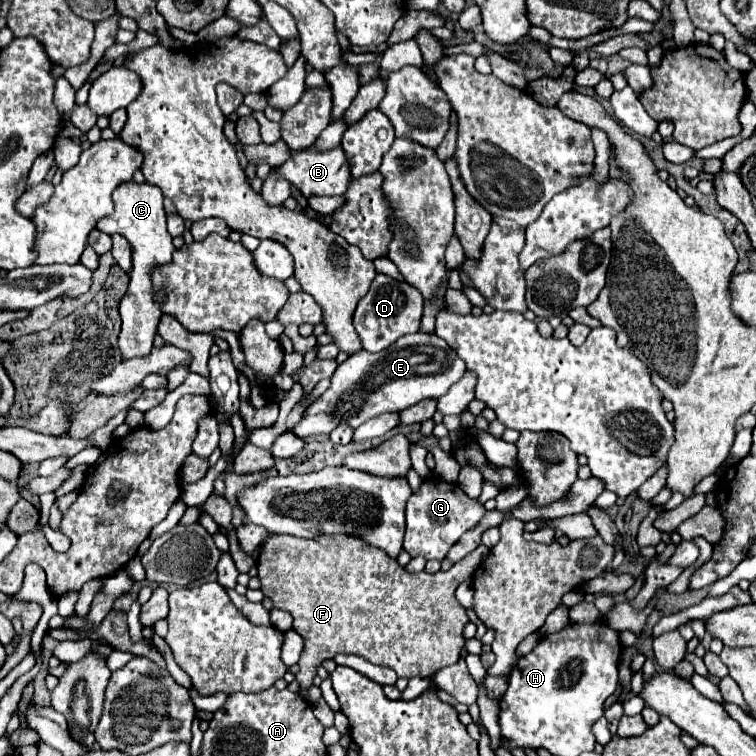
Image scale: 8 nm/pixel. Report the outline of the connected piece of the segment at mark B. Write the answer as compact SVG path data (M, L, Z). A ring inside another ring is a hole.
M314 147L296 151L282 167L278 167L280 175L284 175L302 195L344 195L350 183L350 165L342 151L342 147L334 147L328 151L318 151Z

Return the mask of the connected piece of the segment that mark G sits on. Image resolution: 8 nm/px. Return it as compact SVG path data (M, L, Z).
M422 479L422 485L416 493L410 495L406 503L406 533L404 533L404 549L410 557L422 555L424 559L442 561L448 549L472 527L478 525L482 515L486 513L484 505L476 499L470 499L458 483L448 483L444 479Z

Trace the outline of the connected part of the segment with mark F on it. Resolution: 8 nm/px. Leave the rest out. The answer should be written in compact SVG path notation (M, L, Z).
M268 535L260 545L260 555L256 563L258 577L250 578L248 587L262 589L264 597L268 597L276 609L288 611L292 615L292 629L304 639L304 651L298 661L300 671L296 675L302 691L312 687L312 679L322 661L334 659L334 655L338 653L360 655L374 665L394 669L398 677L426 679L434 677L436 671L460 659L460 649L464 647L462 629L468 623L468 617L466 609L454 597L454 591L464 579L468 579L468 575L476 571L478 563L482 563L488 553L488 547L478 545L470 555L454 563L448 571L438 571L430 575L426 571L410 573L400 567L398 561L390 559L384 551L370 547L360 539L352 539L350 535L320 535L320 539Z

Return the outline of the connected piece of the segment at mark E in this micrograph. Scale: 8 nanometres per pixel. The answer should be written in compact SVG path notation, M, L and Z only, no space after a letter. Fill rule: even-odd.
M418 331L414 335L406 335L380 353L368 353L362 349L338 365L332 375L330 389L306 409L294 433L298 437L320 433L328 435L342 419L356 429L374 415L400 413L422 399L440 399L464 373L466 365L462 359L434 333ZM342 405L346 407L344 413L340 413Z

